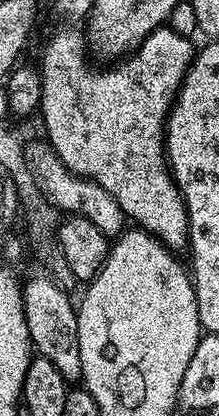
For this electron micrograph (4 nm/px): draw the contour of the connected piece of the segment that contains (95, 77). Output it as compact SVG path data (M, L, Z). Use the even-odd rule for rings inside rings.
M63 26L49 41L45 44L45 49L41 52L41 64L39 63L39 71L41 73L41 106L39 109L39 117L45 123L45 136L50 148L63 162L63 166L67 166L75 174L79 174L83 178L87 178L91 182L99 182L99 186L103 186L103 190L107 190L107 194L111 194L111 198L115 198L115 202L119 202L119 206L125 212L126 217L130 221L133 220L138 229L150 232L156 236L166 248L170 250L184 249L189 243L189 219L187 218L187 210L185 203L181 197L181 191L177 189L177 184L173 180L173 175L169 172L169 160L165 157L165 121L169 119L169 110L173 106L173 99L177 97L177 91L181 88L181 84L185 80L187 70L193 65L193 57L195 55L194 41L183 34L175 34L175 30L171 30L168 26L156 28L153 33L146 38L142 44L124 57L120 62L114 63L106 72L89 72L89 68L85 65L85 56L87 57L87 40L84 35L81 36L76 32L77 28L73 26Z

